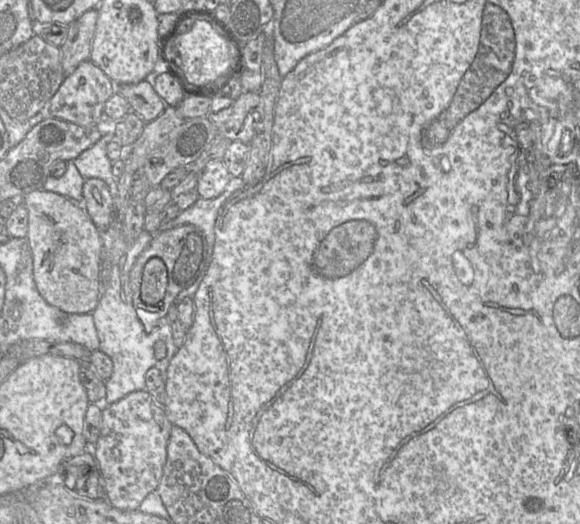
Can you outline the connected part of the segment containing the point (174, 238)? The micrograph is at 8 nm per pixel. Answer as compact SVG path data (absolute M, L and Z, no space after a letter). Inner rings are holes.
M186 224L171 230L151 234L153 234L151 242L138 256L130 271L130 288L133 304L136 309L160 311L159 306L147 305L141 298L144 267L151 258L161 259L167 268L168 284L162 303L168 302L170 304L169 308L174 303L177 295L190 287L205 272L211 261L208 259L208 247L205 235L197 226Z

